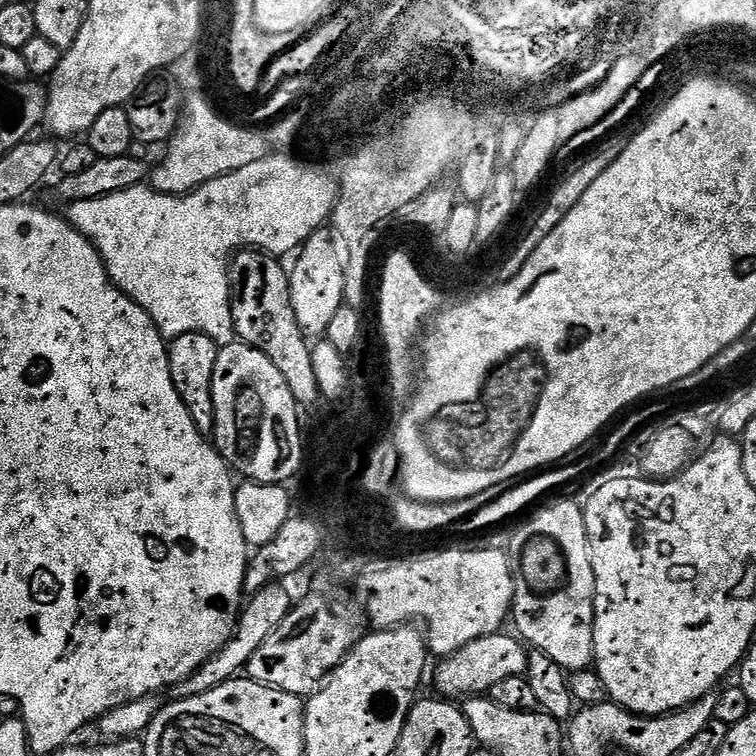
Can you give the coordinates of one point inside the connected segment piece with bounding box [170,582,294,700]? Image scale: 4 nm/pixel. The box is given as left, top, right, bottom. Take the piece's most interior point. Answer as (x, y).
(263, 611)

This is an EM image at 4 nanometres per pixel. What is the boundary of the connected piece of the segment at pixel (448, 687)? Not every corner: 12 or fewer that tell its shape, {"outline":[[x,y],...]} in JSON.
{"outline":[[499,632],[443,657],[441,697],[489,693],[524,676],[527,647]]}

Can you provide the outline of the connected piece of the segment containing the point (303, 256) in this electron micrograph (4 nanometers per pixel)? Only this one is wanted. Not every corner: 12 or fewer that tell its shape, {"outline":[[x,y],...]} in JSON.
{"outline":[[321,230],[288,272],[305,337],[327,333],[346,304],[348,245]]}

